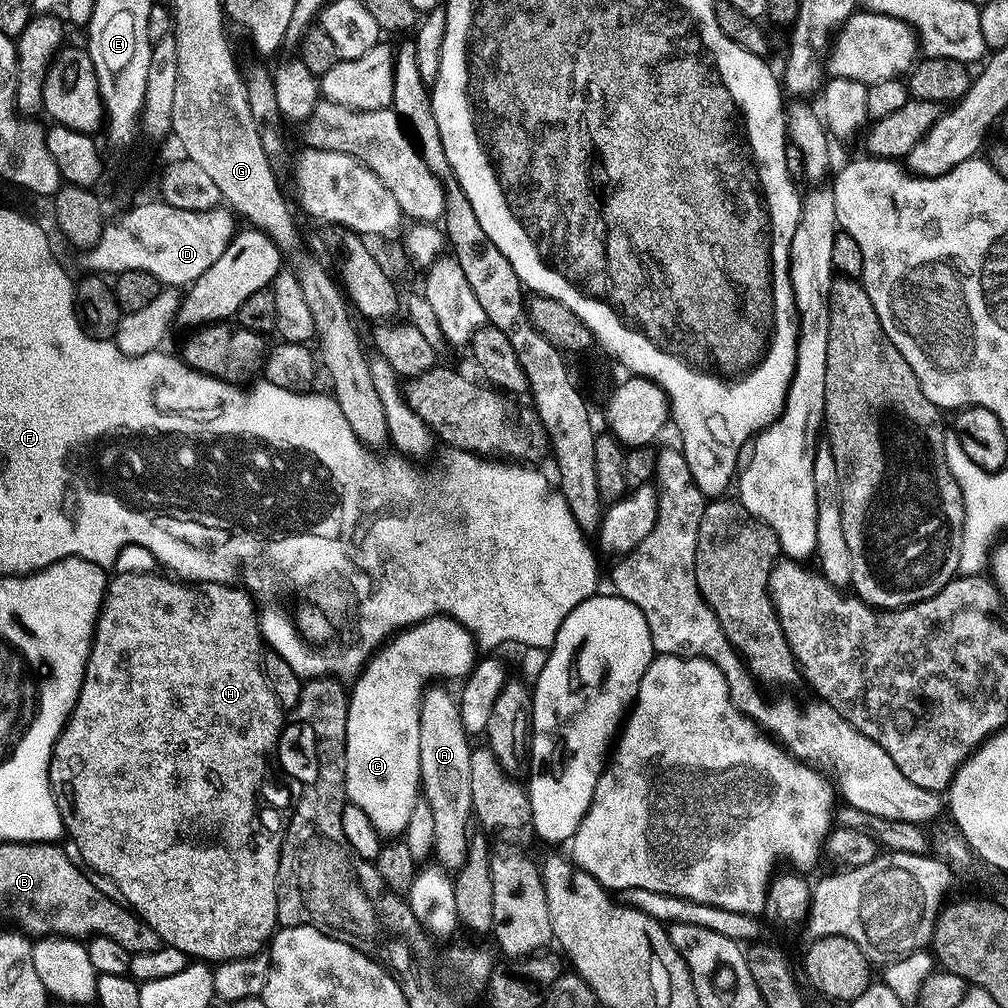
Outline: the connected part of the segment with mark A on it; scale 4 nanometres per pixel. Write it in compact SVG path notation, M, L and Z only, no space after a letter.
M429 687L423 693L420 701L420 741L422 742L422 770L420 771L420 783L422 785L423 799L428 800L430 809L434 812L435 831L434 838L436 839L434 856L441 868L447 870L449 873L455 874L460 871L460 867L466 862L468 857L468 841L470 839L470 831L468 827L473 827L474 813L472 811L472 795L470 794L470 762L472 761L472 753L474 751L473 741L470 739L467 730L464 728L464 723L460 717L460 705L455 695L451 696L444 688Z

